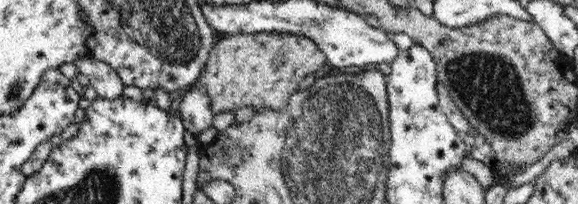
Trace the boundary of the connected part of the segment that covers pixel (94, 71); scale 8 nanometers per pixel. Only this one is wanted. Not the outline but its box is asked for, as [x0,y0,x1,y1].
[74,56,124,99]

